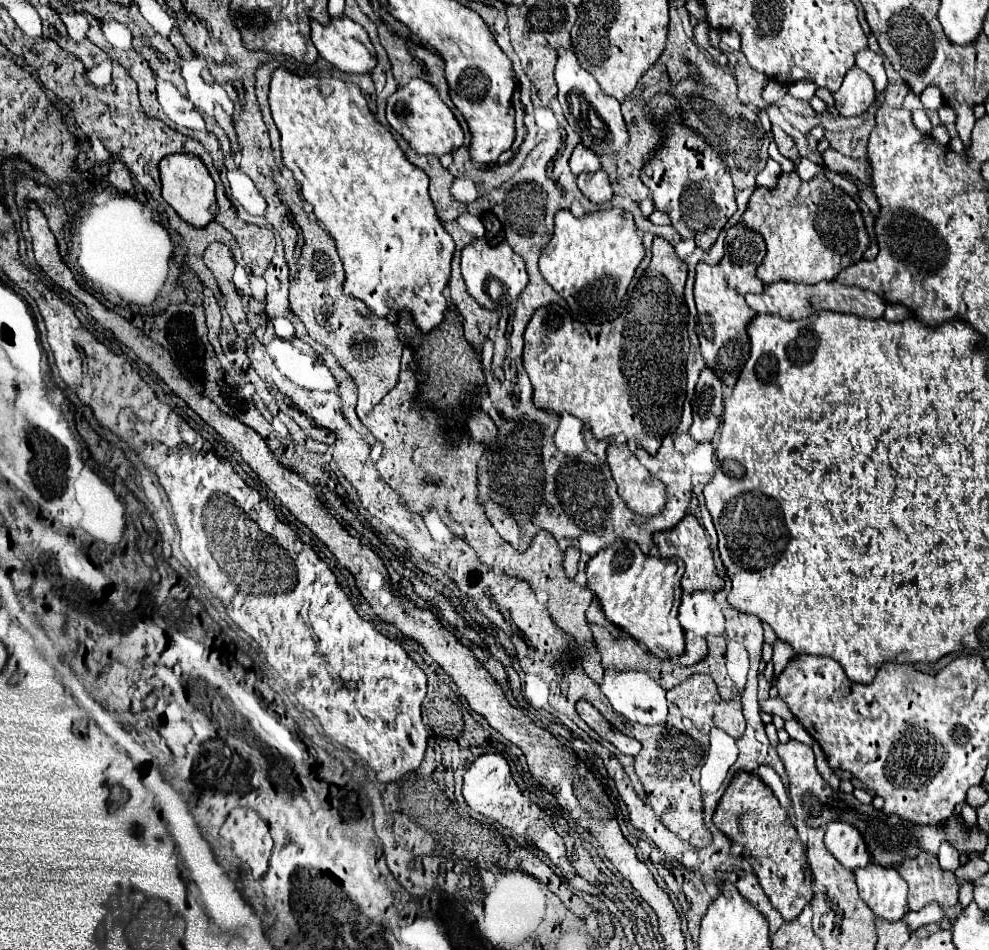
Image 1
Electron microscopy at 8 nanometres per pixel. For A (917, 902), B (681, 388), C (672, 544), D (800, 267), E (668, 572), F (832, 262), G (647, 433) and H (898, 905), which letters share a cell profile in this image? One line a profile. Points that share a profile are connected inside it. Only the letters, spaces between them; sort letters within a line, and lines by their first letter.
A
B G
C
D F
E
H

